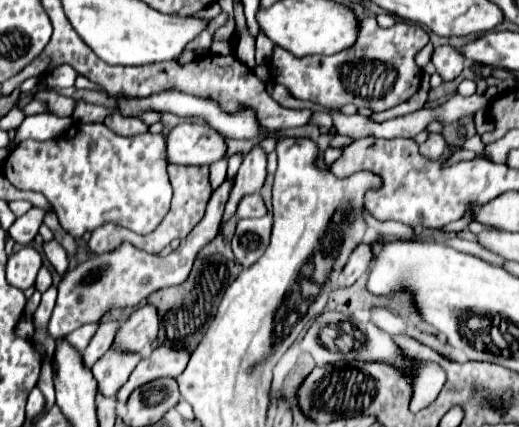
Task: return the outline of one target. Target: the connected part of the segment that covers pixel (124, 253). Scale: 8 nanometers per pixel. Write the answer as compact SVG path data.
M224 180L224 184L220 184L214 190L214 194L212 194L212 198L208 202L204 218L188 234L188 238L182 240L178 250L174 250L172 254L168 254L168 256L154 256L154 254L136 250L134 246L130 246L126 242L120 248L116 248L114 252L92 256L92 258L84 260L82 264L78 264L74 270L66 272L62 282L58 284L56 308L54 308L54 312L50 316L50 322L46 326L48 334L54 340L64 338L66 334L74 332L82 324L96 322L110 308L136 306L138 302L146 300L150 294L154 294L160 288L182 284L188 278L188 274L190 274L190 270L192 270L192 266L196 262L198 252L218 234L220 220L222 220L222 214L224 214L224 206L228 202L232 186L234 186L234 180Z

